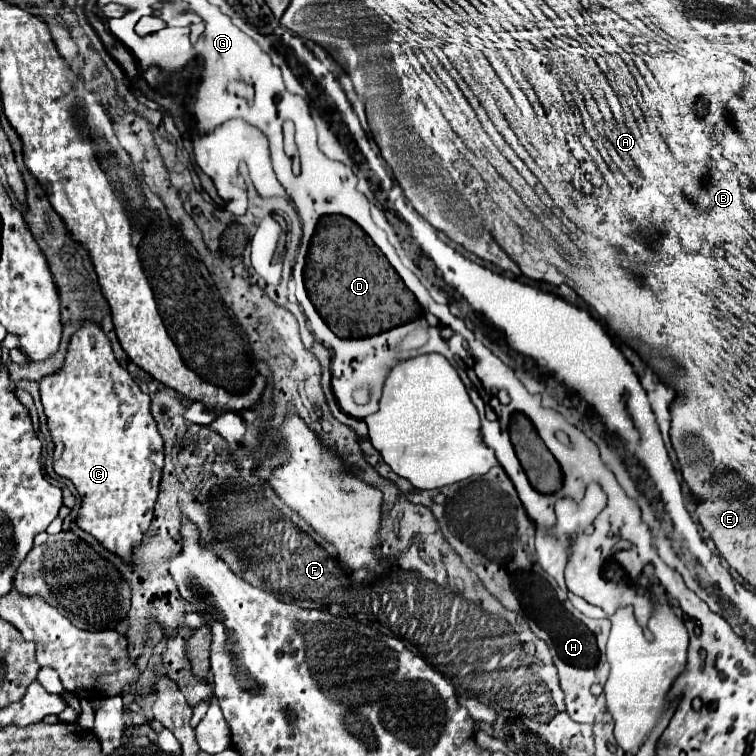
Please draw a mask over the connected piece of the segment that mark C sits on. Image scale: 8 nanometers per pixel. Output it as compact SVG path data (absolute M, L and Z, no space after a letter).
M84 321L84 325L70 337L64 365L60 371L42 377L40 397L54 441L54 471L70 479L82 497L82 507L76 519L78 527L94 535L108 551L130 561L132 547L142 541L142 535L152 521L164 467L164 439L150 413L150 397L140 391L128 369L114 357L106 333L100 323L94 321Z

